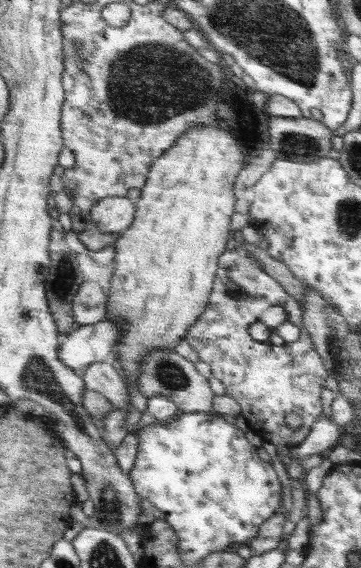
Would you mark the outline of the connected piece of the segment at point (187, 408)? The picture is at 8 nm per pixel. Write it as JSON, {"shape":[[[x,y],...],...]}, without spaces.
{"shape":[[[156,349],[150,355],[146,355],[146,359],[140,365],[136,386],[147,399],[162,395],[173,400],[173,403],[177,404],[179,414],[211,411],[213,391],[209,389],[207,377],[199,375],[193,367],[193,363],[185,357],[177,355],[173,349]]]}

